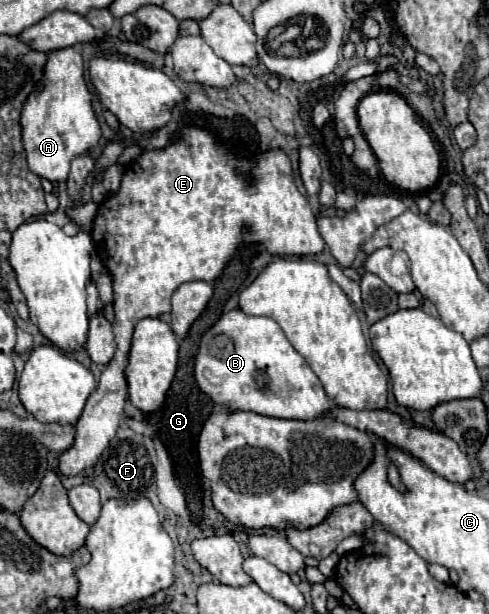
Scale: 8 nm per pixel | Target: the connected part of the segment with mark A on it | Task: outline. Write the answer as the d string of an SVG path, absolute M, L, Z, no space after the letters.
M74 47L48 53L42 89L34 90L27 98L20 115L22 143L28 167L48 181L66 181L70 159L86 153L100 139L100 125L92 111L92 95L84 81L82 55Z

